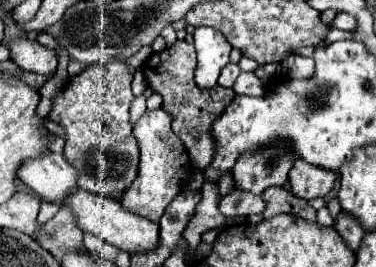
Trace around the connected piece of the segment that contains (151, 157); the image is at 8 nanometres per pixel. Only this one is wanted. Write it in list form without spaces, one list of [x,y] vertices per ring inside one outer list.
[[[162,108],[146,110],[142,118],[134,124],[134,136],[140,148],[140,172],[132,188],[122,196],[122,206],[138,216],[144,216],[152,222],[158,222],[164,214],[164,208],[172,202],[176,194],[180,194],[180,178],[188,174],[190,162],[186,156],[186,148],[182,140],[170,128],[170,116]]]

